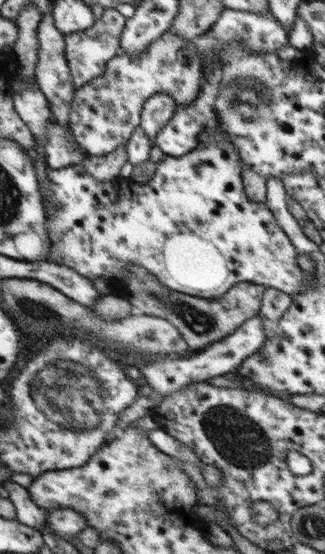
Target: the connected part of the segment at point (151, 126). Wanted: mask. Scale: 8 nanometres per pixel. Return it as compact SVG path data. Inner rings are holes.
M154 93L142 107L140 127L148 135L153 146L156 146L156 135L170 121L179 105L165 93Z

